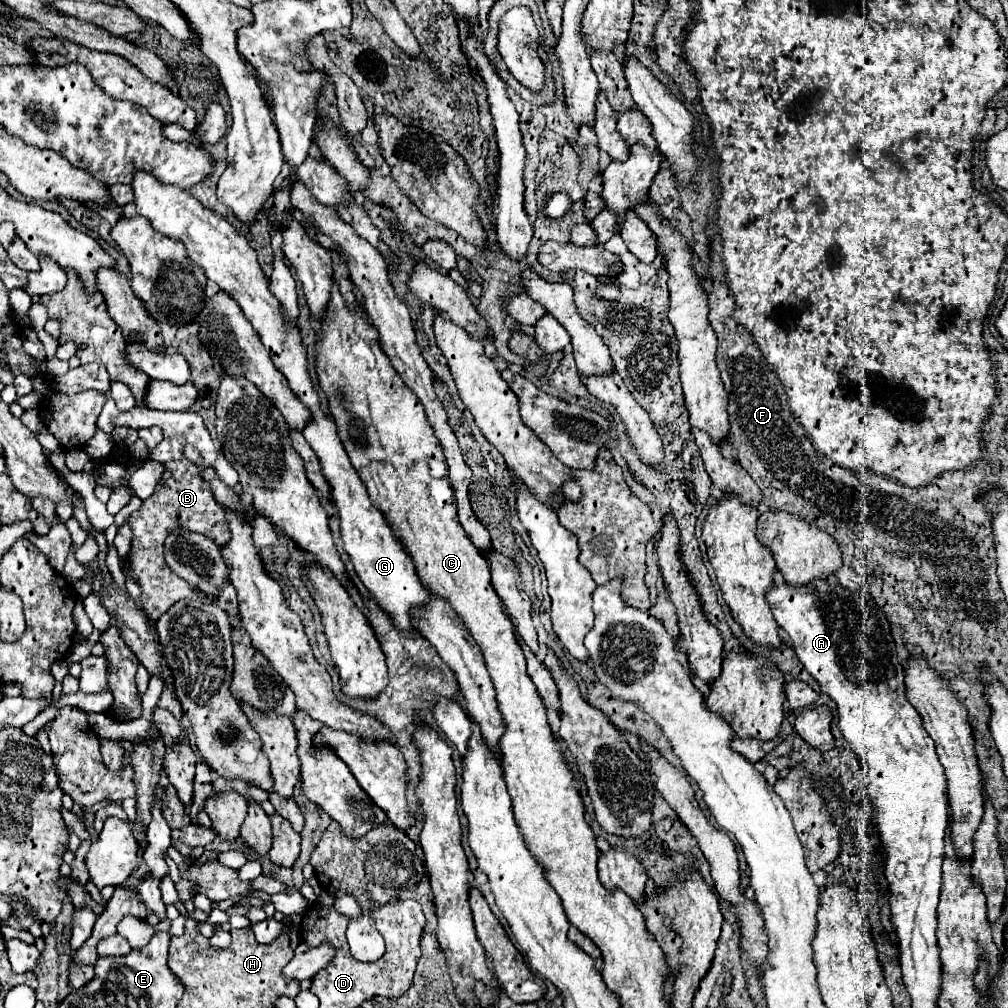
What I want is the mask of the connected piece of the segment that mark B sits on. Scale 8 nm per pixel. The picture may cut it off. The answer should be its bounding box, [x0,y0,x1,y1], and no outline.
[130,462,230,620]

